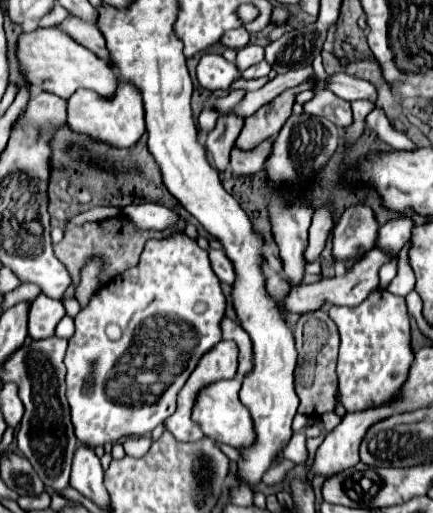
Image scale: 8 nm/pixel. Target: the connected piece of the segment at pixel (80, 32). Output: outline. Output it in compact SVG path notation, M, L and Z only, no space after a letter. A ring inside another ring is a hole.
M67 17L63 21L63 29L67 35L71 35L77 43L81 43L83 47L87 47L89 51L93 51L99 59L105 59L111 63L111 55L107 53L107 45L103 41L103 35L99 33L99 29L91 23L79 21L77 17Z

